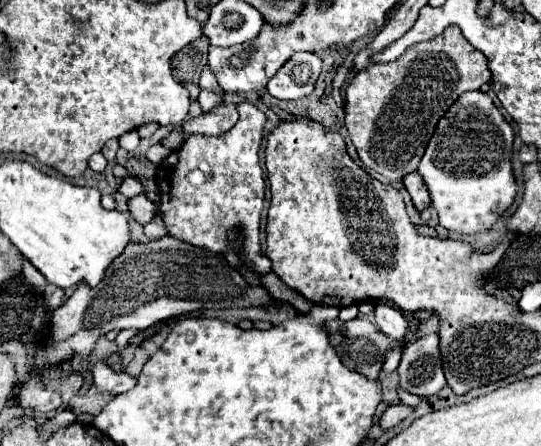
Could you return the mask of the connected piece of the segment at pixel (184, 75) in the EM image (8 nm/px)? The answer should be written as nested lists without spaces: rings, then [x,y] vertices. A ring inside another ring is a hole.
[[[182,48],[180,52],[176,52],[176,56],[172,56],[170,64],[174,78],[188,88],[192,100],[198,98],[200,94],[198,80],[202,68],[208,64],[206,58],[208,58],[208,48]]]

